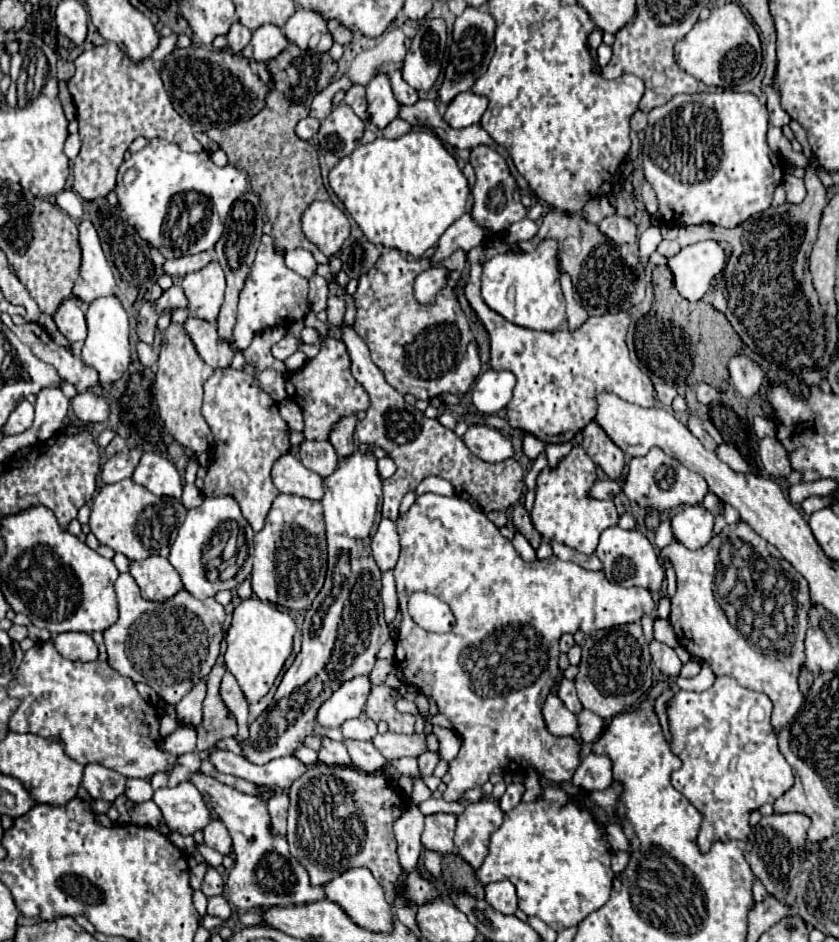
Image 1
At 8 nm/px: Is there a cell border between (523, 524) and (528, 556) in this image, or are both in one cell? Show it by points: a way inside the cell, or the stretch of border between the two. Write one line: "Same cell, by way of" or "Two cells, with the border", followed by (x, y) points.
Two cells, with the border (517, 532), (520, 532), (523, 536), (525, 536), (525, 538), (529, 541), (529, 544), (531, 544), (531, 546), (534, 549), (536, 549)

